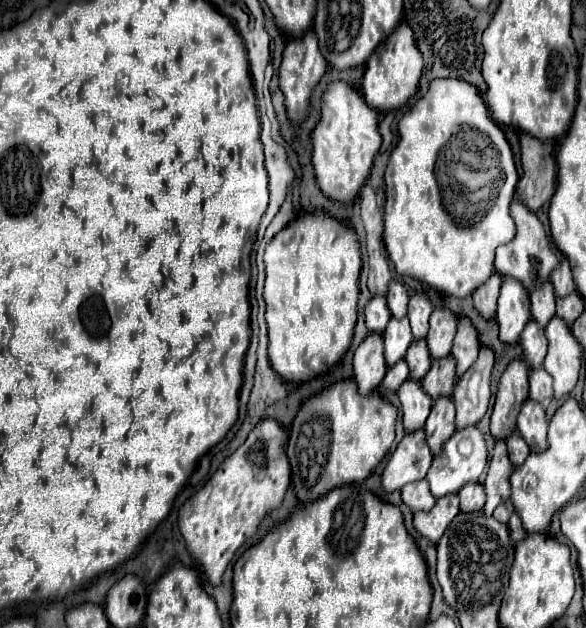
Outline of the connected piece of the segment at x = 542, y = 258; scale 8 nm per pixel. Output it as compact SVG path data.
M517 199L511 201L511 217L517 225L517 235L513 237L513 241L509 241L507 245L501 245L495 253L495 269L499 275L507 275L507 277L515 277L517 281L523 283L525 289L535 289L537 281L539 285L543 281L549 281L551 271L555 269L555 265L559 265L557 255L549 249L549 239L545 235L545 229L541 225L541 221L537 219L535 213L527 211L527 207L523 203L519 203Z

